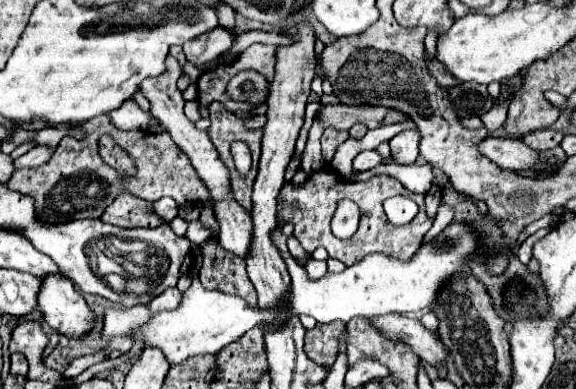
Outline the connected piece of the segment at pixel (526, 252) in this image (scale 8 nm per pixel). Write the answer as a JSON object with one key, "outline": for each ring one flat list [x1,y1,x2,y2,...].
{"outline":[[543,228,535,232,527,241,523,241,523,245,519,247,518,251,516,252,516,256,518,257,519,261,523,263,523,265,527,265,532,258,532,249,533,245,538,239,541,239,543,236,547,235,550,232,549,228]]}

